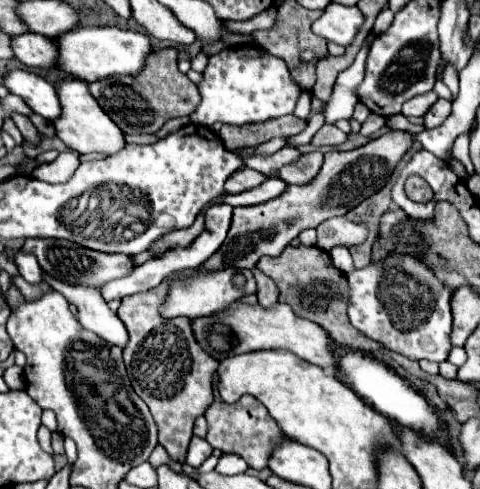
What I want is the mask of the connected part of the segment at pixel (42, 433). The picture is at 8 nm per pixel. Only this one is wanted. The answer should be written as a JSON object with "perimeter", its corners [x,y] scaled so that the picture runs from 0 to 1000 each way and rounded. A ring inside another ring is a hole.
{"perimeter":[[[90,867],[81,871],[81,883],[77,883],[77,900],[81,900],[81,908],[85,908],[85,916],[94,920],[94,924],[102,924],[102,928],[110,928],[110,920],[106,920],[106,879],[102,875],[94,875]]]}

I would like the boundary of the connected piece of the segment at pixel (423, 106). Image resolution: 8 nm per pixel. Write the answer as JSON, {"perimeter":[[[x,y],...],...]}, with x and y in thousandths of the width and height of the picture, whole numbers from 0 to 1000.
{"perimeter":[[[890,188],[890,192],[877,192],[877,196],[865,196],[856,204],[848,204],[840,213],[840,237],[881,237],[894,217],[910,204],[910,192],[906,188]]]}

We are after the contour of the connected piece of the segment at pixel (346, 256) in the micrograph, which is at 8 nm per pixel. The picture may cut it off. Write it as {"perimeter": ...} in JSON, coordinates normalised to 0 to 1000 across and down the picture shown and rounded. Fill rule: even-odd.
{"perimeter":[[[694,503],[694,507],[685,511],[685,524],[690,524],[694,540],[698,540],[710,556],[727,560],[727,556],[740,552],[740,544],[735,544],[735,528],[731,528],[731,519],[727,519],[727,511],[723,511],[719,503]]]}

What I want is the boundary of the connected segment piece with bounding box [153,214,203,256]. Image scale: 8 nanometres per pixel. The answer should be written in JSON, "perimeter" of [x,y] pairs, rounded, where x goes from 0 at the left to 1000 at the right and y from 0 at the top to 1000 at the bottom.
{"perimeter":[[[415,438],[415,442],[406,446],[406,454],[402,454],[394,466],[352,474],[352,479],[344,479],[335,491],[319,495],[323,524],[335,524],[344,507],[356,507],[356,503],[390,503],[390,499],[398,499],[398,491],[406,491],[406,479],[415,479],[419,470],[423,470],[423,438]]]}

